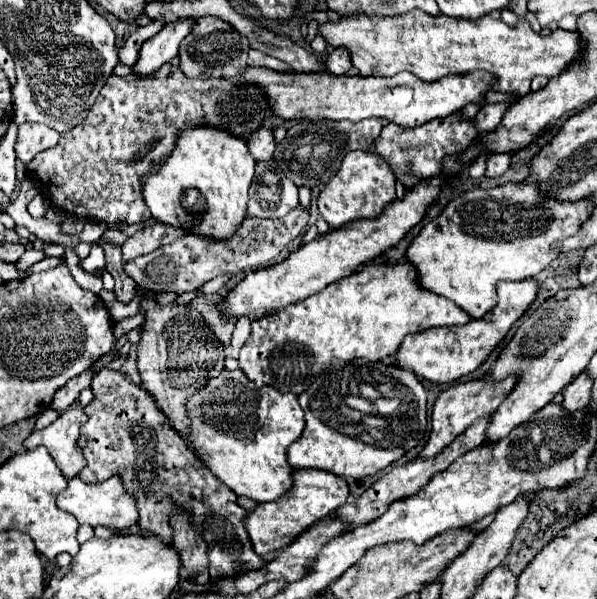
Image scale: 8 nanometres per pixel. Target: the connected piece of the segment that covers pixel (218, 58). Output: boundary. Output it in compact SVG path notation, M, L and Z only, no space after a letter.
M201 17L195 21L191 33L179 47L179 67L187 77L213 79L213 77L235 77L247 69L247 39L237 33L229 23L219 17Z

